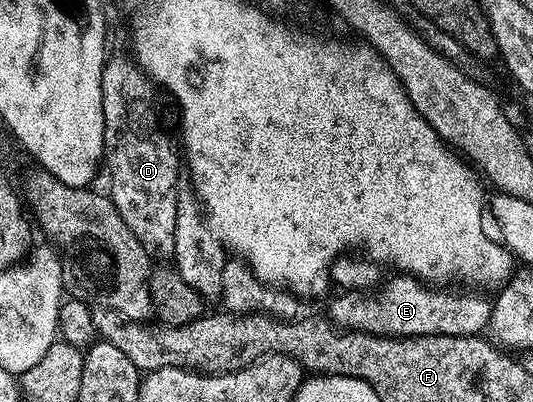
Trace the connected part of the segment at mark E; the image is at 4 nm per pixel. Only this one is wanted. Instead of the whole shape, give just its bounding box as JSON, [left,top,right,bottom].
[330,273,492,338]

